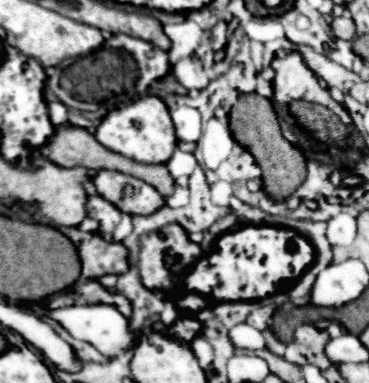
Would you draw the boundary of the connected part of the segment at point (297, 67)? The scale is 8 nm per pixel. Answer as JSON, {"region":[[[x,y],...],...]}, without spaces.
{"region":[[[296,51],[286,53],[282,59],[276,57],[272,61],[272,69],[274,69],[272,87],[274,87],[276,105],[288,105],[290,101],[304,99],[304,101],[318,103],[332,109],[346,125],[352,123],[348,111],[330,97],[328,89],[320,85],[316,75],[304,65],[302,57]]]}

